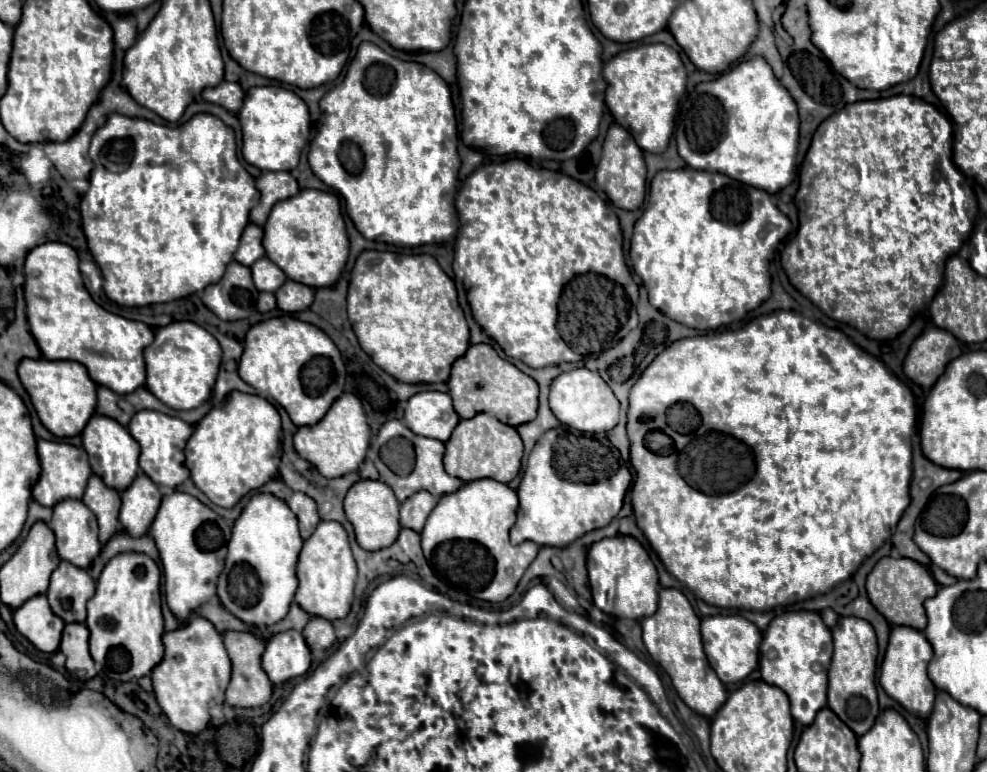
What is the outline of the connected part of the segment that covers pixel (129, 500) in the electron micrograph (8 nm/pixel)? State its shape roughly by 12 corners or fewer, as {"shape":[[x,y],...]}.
{"shape":[[147,475],[121,493],[119,521],[131,537],[145,535],[161,505]]}

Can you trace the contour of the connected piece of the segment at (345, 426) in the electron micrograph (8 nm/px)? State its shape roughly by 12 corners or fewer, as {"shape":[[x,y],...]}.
{"shape":[[345,393],[317,425],[295,433],[295,451],[323,477],[359,469],[371,429]]}

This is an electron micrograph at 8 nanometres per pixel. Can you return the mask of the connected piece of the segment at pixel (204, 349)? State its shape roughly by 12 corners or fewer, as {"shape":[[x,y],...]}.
{"shape":[[177,321],[145,349],[146,388],[187,411],[211,397],[221,347]]}

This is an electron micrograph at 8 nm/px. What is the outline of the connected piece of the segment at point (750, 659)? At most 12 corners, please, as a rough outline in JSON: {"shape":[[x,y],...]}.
{"shape":[[741,615],[701,619],[707,659],[729,685],[759,665],[761,631]]}

